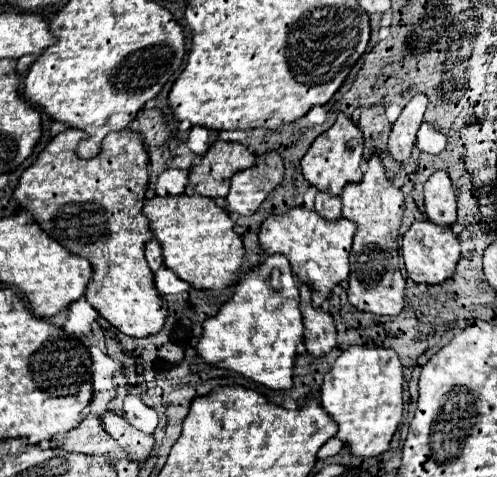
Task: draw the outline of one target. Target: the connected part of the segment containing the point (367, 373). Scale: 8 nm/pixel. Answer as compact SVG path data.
M348 346L324 376L320 404L338 424L338 438L350 446L352 454L370 458L386 452L402 420L402 362L394 348L384 346Z

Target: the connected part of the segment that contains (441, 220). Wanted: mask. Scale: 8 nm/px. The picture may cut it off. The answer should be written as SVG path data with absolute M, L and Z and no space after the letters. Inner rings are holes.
M436 170L424 184L424 204L428 220L440 226L456 222L456 194L444 170Z

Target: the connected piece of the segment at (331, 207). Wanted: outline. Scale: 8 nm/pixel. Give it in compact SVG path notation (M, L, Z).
M320 192L316 194L316 212L320 216L324 216L326 220L334 220L340 216L340 210L342 210L342 198L340 196L332 196L332 194L326 194L326 192Z

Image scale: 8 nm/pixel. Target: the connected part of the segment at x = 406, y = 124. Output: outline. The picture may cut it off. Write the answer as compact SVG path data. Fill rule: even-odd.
M416 94L404 106L398 120L392 124L388 150L398 162L408 160L410 154L412 154L412 146L416 144L416 132L418 132L418 126L422 124L426 104L428 104L428 96L426 94Z

